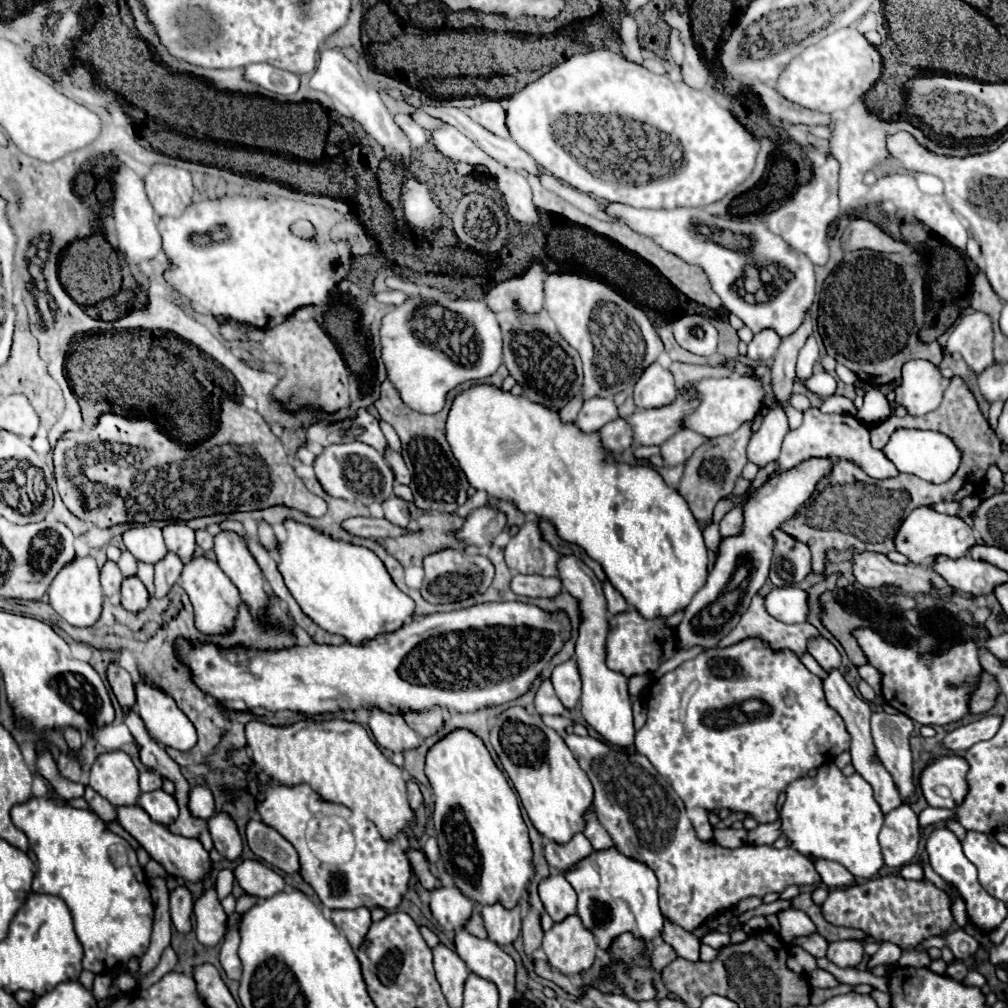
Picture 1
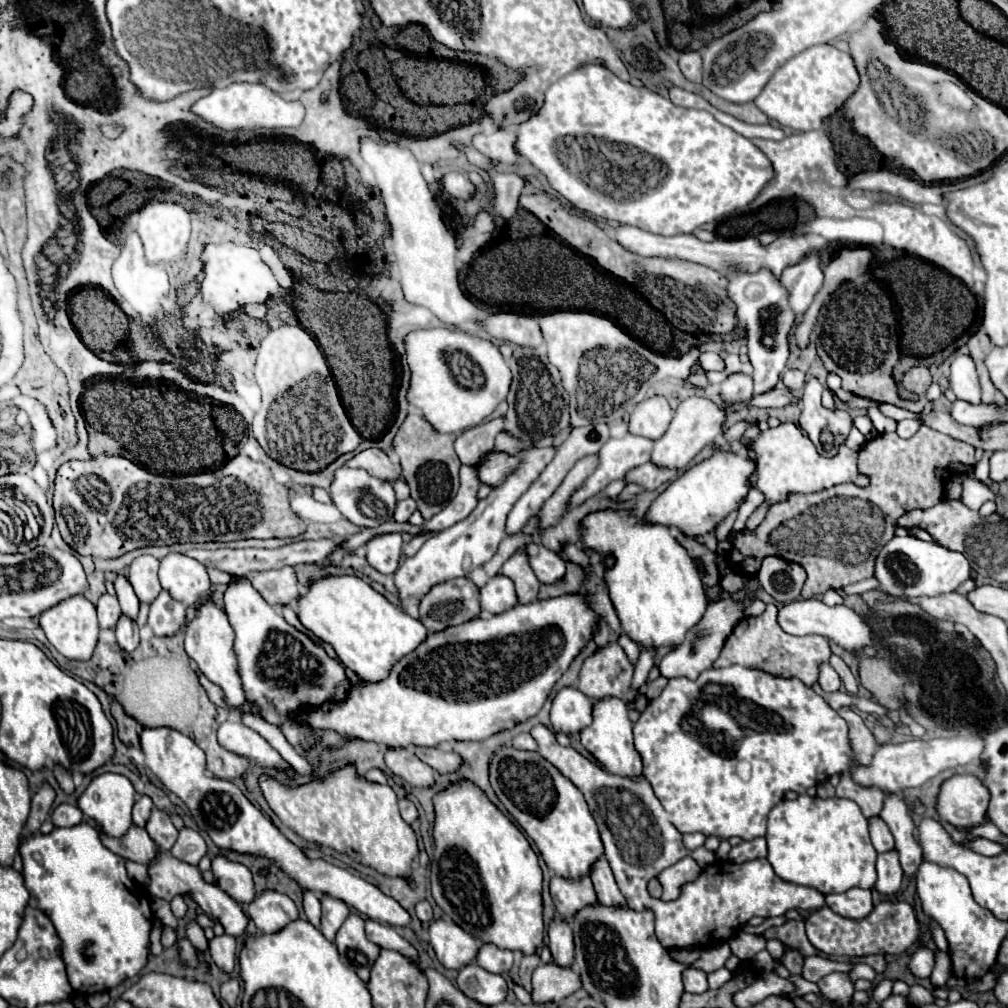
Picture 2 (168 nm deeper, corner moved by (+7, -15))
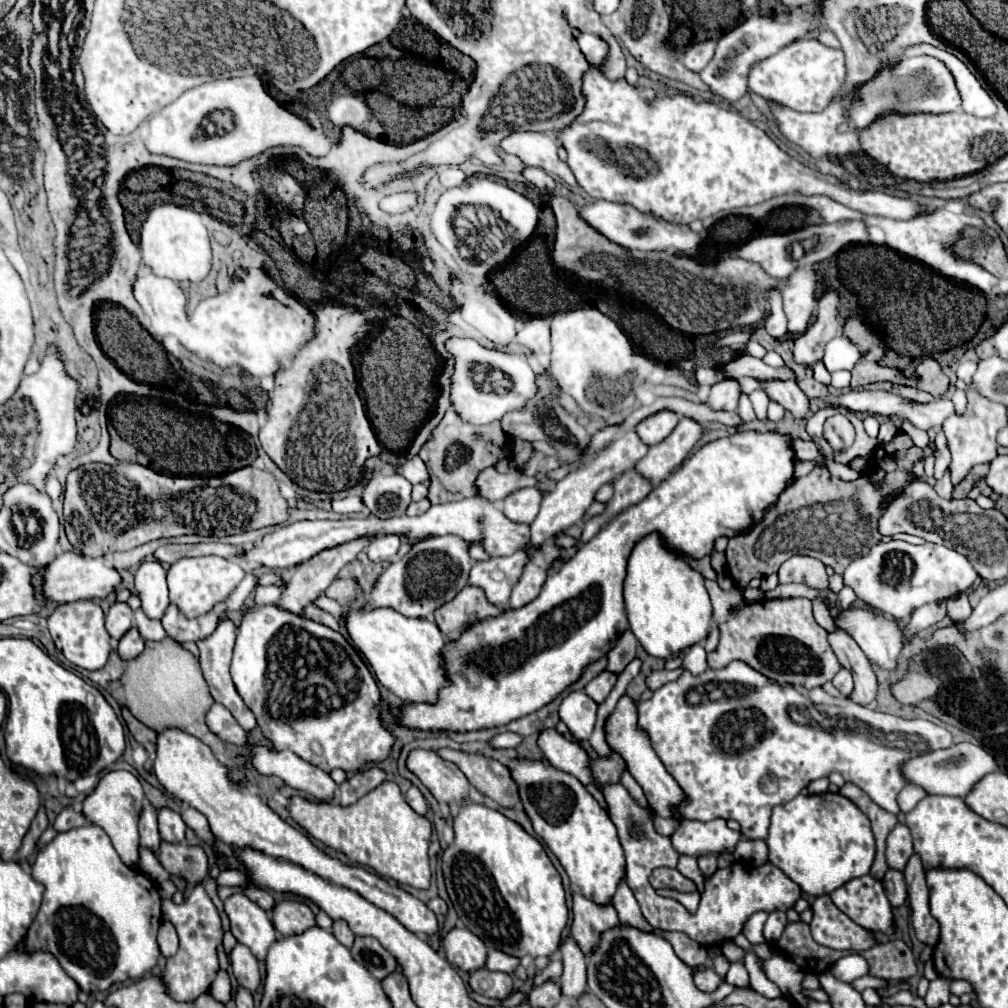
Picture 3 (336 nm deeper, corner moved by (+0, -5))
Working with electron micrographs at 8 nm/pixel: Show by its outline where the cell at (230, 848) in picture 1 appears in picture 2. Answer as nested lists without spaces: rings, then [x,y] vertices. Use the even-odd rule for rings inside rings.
[[[215,856],[211,860],[211,870],[215,874],[215,882],[221,890],[225,890],[233,900],[249,904],[255,898],[255,888],[251,880],[251,872],[225,856]]]

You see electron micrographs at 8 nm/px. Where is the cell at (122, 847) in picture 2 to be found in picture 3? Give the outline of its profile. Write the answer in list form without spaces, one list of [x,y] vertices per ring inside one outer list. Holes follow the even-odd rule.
[[[162,842],[158,850],[158,862],[172,876],[180,876],[186,882],[204,884],[210,878],[210,864],[202,846]]]

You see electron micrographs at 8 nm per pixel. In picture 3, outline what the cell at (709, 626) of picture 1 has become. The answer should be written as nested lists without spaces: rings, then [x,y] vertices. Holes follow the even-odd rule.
[[[692,646],[684,658],[682,658],[682,668],[692,672],[692,674],[702,674],[704,670],[708,670],[708,664],[706,664],[706,652],[702,646]]]

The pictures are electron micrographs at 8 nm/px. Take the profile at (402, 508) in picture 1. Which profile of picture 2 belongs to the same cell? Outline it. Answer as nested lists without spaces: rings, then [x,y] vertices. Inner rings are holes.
[[[391,532],[385,536],[373,536],[367,544],[367,560],[383,574],[393,574],[399,568],[401,558],[401,534]]]

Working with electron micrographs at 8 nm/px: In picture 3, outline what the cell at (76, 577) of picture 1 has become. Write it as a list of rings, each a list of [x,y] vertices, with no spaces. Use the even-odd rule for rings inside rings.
[[[80,600],[62,604],[48,618],[48,630],[56,644],[56,648],[64,654],[68,662],[80,666],[84,670],[100,670],[104,668],[108,654],[112,652],[112,638],[104,628],[104,612],[92,600]]]

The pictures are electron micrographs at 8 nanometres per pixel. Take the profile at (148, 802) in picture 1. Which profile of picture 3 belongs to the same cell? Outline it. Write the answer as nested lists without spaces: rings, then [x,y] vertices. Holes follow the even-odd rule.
[[[170,808],[160,810],[160,814],[158,814],[158,830],[160,830],[162,840],[166,840],[166,842],[184,842],[186,824],[180,818],[180,814],[170,810]]]

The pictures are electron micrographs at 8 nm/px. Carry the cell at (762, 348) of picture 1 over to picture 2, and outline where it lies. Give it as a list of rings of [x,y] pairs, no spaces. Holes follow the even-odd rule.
[[[735,372],[719,384],[719,394],[725,398],[725,402],[743,404],[753,396],[753,378],[749,374]]]

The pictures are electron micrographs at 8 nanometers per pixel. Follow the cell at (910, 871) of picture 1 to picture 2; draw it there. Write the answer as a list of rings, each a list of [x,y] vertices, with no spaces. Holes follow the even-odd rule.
[[[932,939],[927,942],[926,946],[935,952],[935,968],[929,980],[933,986],[943,986],[953,976],[950,957],[939,951]]]

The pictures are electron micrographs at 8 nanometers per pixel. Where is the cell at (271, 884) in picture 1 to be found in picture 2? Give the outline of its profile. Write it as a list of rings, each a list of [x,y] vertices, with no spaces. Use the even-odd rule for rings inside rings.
[[[263,890],[247,906],[247,914],[261,932],[271,934],[297,918],[297,906],[285,894],[279,894],[275,890]]]

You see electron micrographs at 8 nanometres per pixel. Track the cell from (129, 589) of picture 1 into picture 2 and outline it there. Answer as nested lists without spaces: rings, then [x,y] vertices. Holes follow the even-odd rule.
[[[121,614],[121,620],[117,622],[115,634],[117,634],[117,644],[123,650],[133,652],[137,648],[137,644],[139,644],[139,626],[137,626],[135,620],[131,620],[125,614]]]

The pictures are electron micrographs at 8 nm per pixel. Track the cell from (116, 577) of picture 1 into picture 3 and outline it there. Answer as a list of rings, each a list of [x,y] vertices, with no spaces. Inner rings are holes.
[[[116,602],[110,606],[110,612],[106,616],[106,630],[114,640],[120,640],[132,628],[132,622],[134,622],[134,614],[128,608],[128,604]]]

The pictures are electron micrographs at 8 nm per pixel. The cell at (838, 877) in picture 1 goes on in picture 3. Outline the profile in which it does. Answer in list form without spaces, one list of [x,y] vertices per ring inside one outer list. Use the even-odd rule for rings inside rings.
[[[866,874],[846,882],[842,888],[850,888],[850,918],[856,924],[884,934],[892,934],[896,930],[894,914],[890,914],[892,906],[884,894],[882,882]]]

